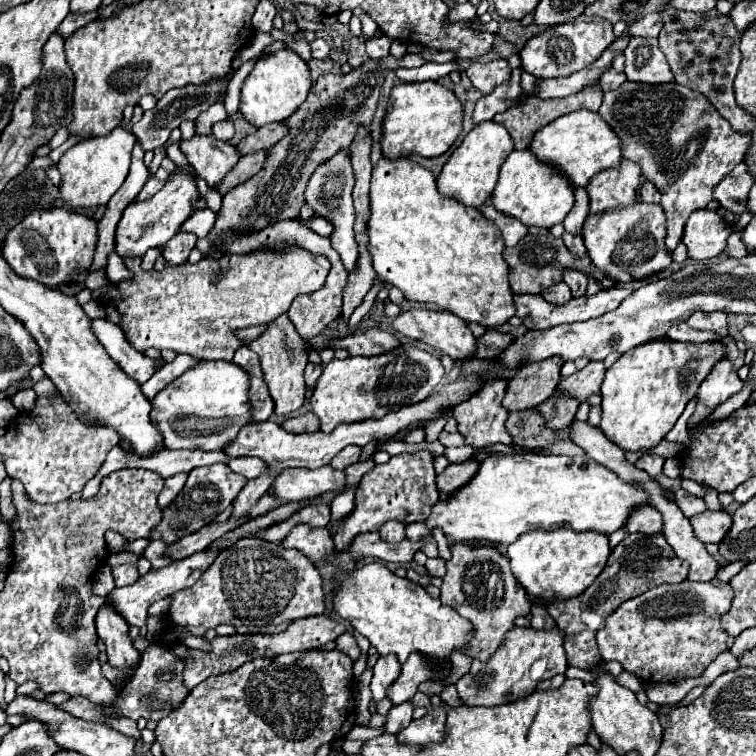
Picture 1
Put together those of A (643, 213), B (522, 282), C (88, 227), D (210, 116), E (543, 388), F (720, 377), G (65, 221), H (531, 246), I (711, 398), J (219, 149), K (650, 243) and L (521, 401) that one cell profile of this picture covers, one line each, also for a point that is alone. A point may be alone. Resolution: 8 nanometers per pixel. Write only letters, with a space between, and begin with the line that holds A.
A K
B H
C G
D
E L
F I
J

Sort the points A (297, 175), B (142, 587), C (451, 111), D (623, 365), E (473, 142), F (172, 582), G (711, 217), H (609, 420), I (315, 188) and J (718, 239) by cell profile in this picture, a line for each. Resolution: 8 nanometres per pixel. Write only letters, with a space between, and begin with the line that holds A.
A
B F
C
D H
E
G J
I

